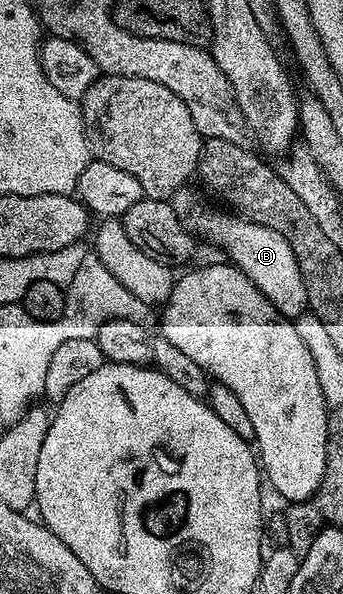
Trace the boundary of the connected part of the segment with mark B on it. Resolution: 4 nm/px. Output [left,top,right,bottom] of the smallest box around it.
[172,190,308,318]

